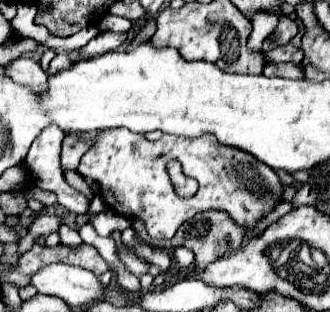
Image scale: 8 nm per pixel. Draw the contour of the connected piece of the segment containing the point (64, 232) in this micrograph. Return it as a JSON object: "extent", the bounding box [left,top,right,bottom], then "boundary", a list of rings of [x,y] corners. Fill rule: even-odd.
{"extent":[58,224,82,247],"boundary":[[[62,224],[60,229],[58,230],[58,234],[60,237],[61,244],[76,247],[82,243],[82,239],[78,232],[66,224]]]}

